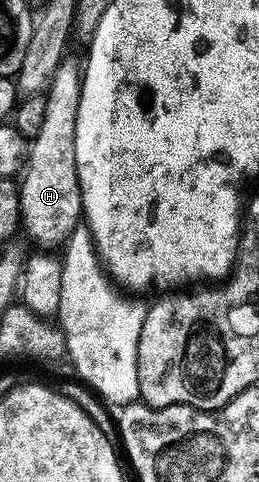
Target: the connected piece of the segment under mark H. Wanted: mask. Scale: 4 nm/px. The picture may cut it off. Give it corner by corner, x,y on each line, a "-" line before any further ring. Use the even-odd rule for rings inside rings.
61,62
49,86
46,116
43,117
38,135
28,144
24,171
19,179
23,231
41,249
60,248
68,242
73,230
83,219
79,173
75,165
75,121
79,113
83,71
78,64
76,67
69,62

